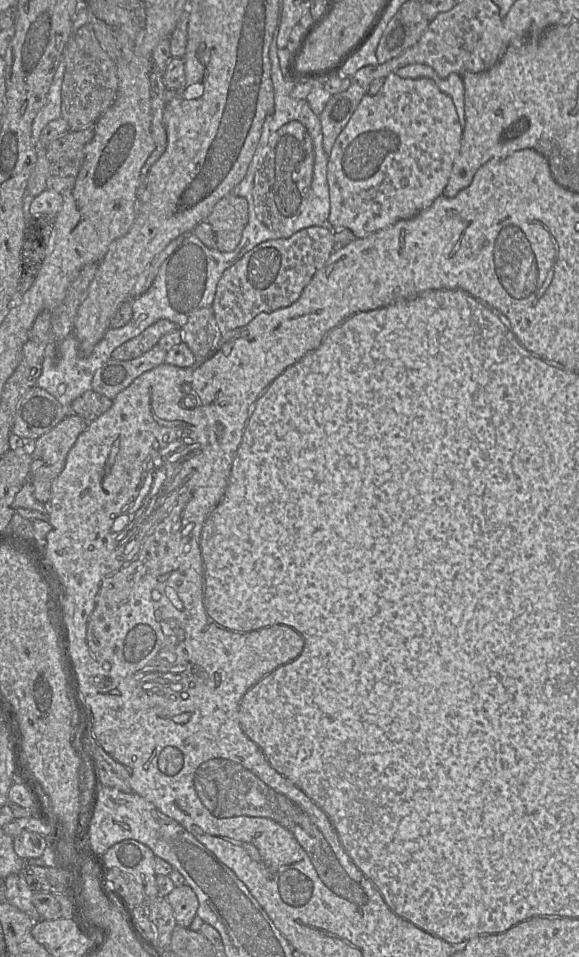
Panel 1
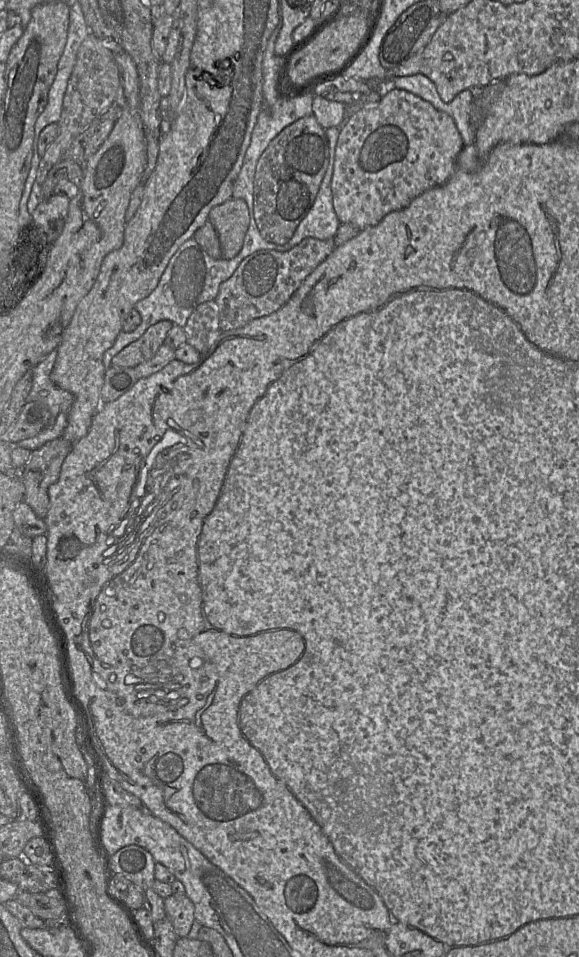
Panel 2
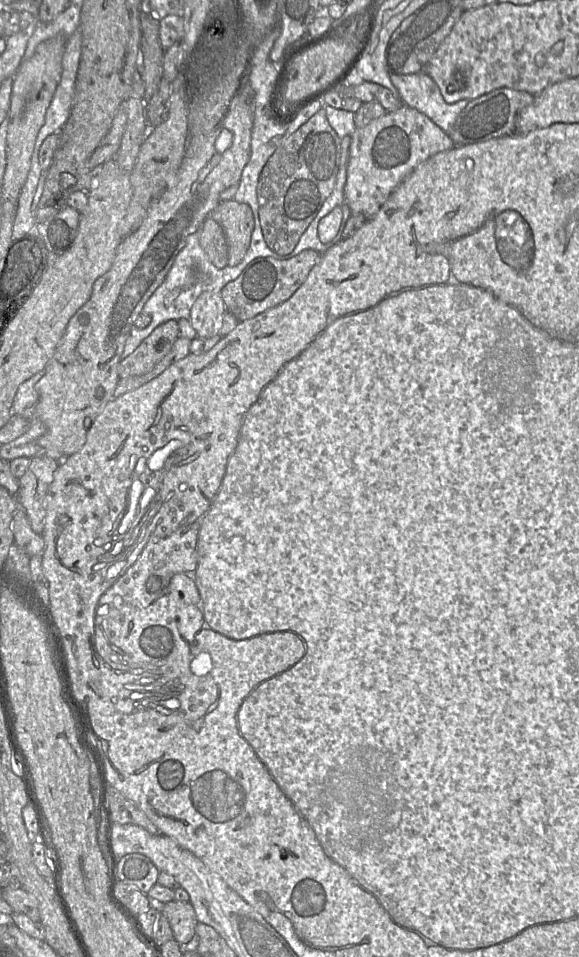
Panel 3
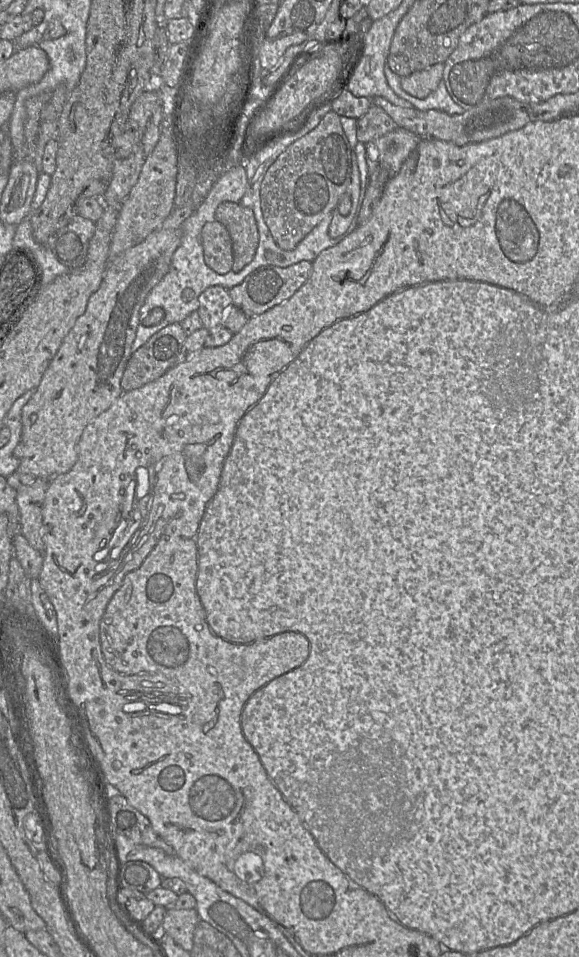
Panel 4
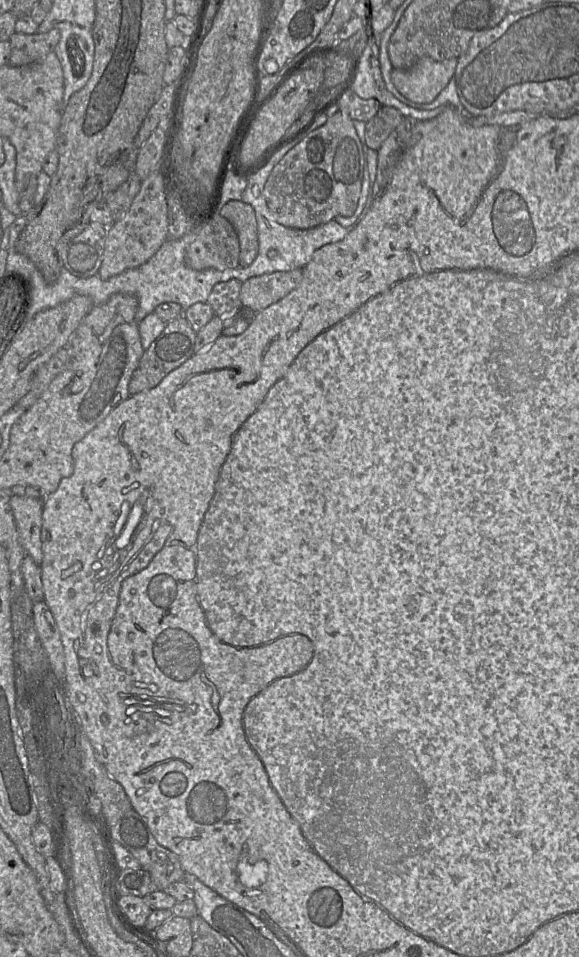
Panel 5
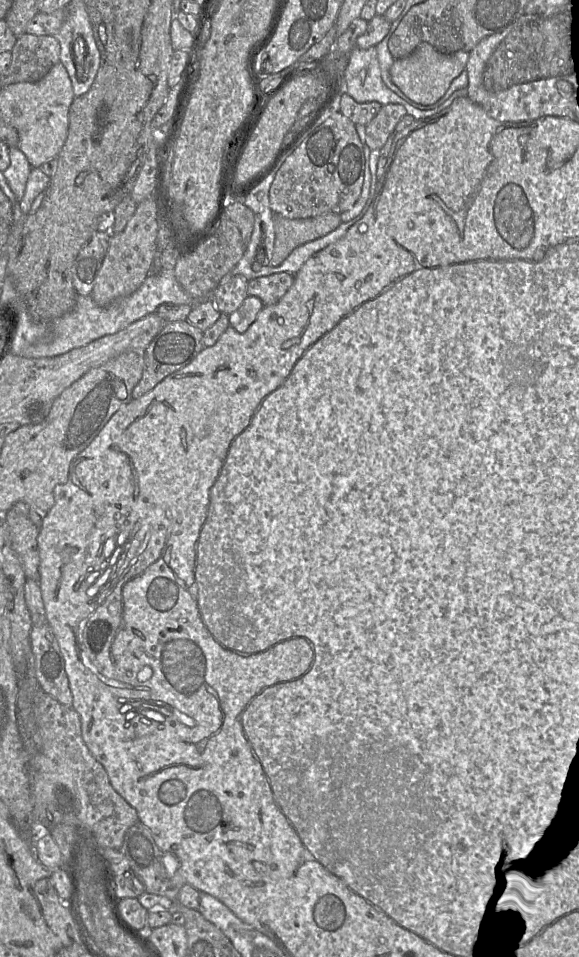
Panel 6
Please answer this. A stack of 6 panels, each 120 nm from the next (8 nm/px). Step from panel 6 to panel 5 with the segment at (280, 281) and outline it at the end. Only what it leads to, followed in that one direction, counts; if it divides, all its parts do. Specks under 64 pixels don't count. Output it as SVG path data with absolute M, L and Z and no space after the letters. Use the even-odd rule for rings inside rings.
M302 268L251 277L241 283L241 305L254 313L259 312L287 296L300 284L302 278Z

